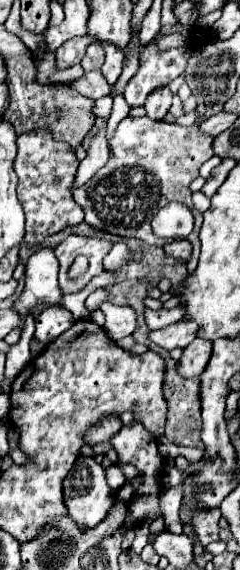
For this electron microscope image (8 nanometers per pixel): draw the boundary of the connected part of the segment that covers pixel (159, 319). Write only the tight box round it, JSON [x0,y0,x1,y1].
[144,306,184,330]

